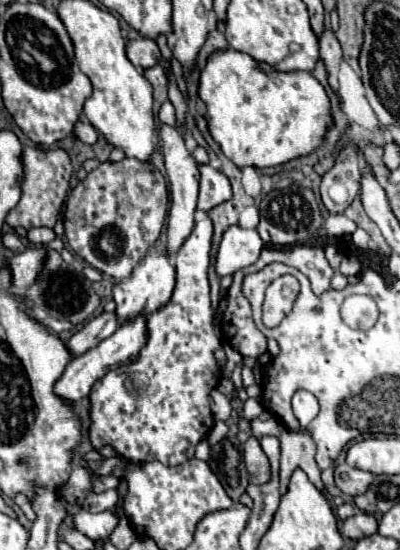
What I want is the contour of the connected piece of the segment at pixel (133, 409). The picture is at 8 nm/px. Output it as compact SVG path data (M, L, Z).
M196 211L196 225L190 237L184 241L174 257L176 267L176 287L166 309L148 317L148 343L142 347L136 361L108 371L100 381L96 381L90 393L90 441L94 449L104 445L114 447L118 455L130 463L140 463L148 459L158 459L162 465L180 465L194 457L196 445L206 437L214 425L214 415L210 411L210 389L218 385L222 373L214 359L214 351L220 349L220 339L214 333L214 313L210 307L210 285L208 285L208 265L210 265L210 245L212 245L212 221L204 211Z

